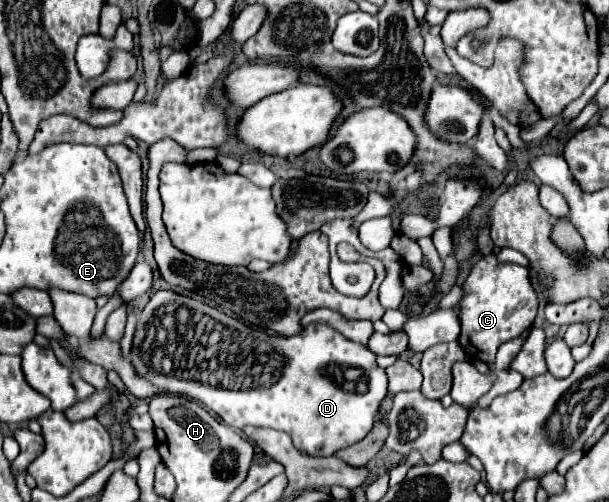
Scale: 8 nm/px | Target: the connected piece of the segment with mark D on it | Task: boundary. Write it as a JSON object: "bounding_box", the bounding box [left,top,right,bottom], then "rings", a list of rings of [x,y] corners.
{"bounding_box":[132,290,388,456],"rings":[[[160,290],[156,292],[150,302],[146,304],[146,308],[142,310],[142,318],[138,322],[136,334],[134,334],[134,346],[132,346],[132,364],[138,370],[140,376],[146,376],[146,380],[150,380],[152,384],[158,384],[158,388],[162,388],[162,392],[170,392],[170,394],[182,394],[186,398],[192,398],[196,402],[200,402],[202,406],[206,406],[208,410],[212,410],[216,416],[220,416],[228,426],[242,430],[246,424],[254,424],[254,426],[266,426],[266,428],[276,428],[276,430],[284,430],[290,434],[294,446],[300,452],[306,452],[310,456],[330,456],[340,448],[346,448],[350,444],[360,442],[372,428],[374,424],[374,416],[384,400],[384,396],[388,394],[388,376],[386,372],[376,364],[376,354],[372,350],[368,350],[366,346],[352,342],[348,338],[344,338],[340,332],[336,332],[332,326],[324,324],[324,322],[316,322],[316,324],[308,324],[306,328],[302,328],[298,334],[294,336],[278,336],[278,334],[268,334],[262,332],[258,328],[250,328],[244,322],[230,318],[210,306],[204,306],[202,302],[196,302],[192,298],[168,292],[168,290]]]}

